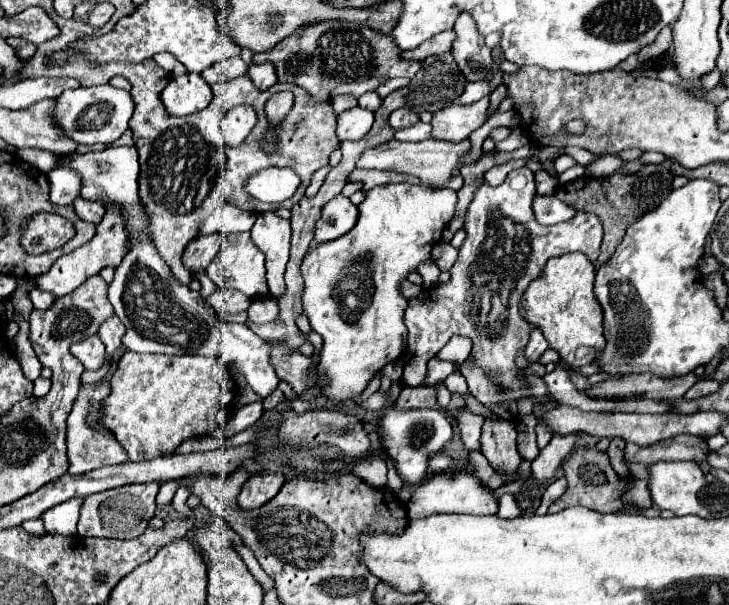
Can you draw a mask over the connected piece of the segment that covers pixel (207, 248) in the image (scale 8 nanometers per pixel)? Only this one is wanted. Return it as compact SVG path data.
M212 233L206 237L198 237L194 239L188 247L186 247L186 255L184 255L184 265L190 271L204 271L208 267L208 263L214 259L214 255L220 251L222 243L224 243L224 233Z

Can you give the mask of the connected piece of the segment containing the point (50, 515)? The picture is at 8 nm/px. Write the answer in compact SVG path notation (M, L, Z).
M70 499L66 503L60 503L52 509L48 509L46 513L42 513L40 519L46 523L46 531L66 535L66 537L76 535L78 533L76 523L78 523L80 503L82 503L82 499Z

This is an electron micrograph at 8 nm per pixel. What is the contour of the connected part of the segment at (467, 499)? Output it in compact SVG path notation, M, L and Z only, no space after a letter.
M430 473L426 483L420 485L410 503L408 503L408 517L410 519L418 519L418 517L426 517L432 513L470 513L470 515L494 515L498 511L498 499L492 497L492 491L484 489L480 485L480 481L472 475L460 475L456 479L452 477L444 477L444 475L434 475Z

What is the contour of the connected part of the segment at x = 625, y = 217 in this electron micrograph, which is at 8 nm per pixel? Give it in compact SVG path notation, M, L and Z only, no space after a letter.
M666 159L656 165L644 165L640 171L632 175L622 175L622 173L614 173L612 177L584 175L556 189L556 197L566 205L574 207L576 211L592 211L594 215L600 215L600 221L604 225L604 241L602 241L602 253L598 257L598 265L604 265L612 257L630 223L638 221L648 209L656 207L662 199L666 199L672 193L672 181L676 177L672 173L672 163L674 163L672 159Z

